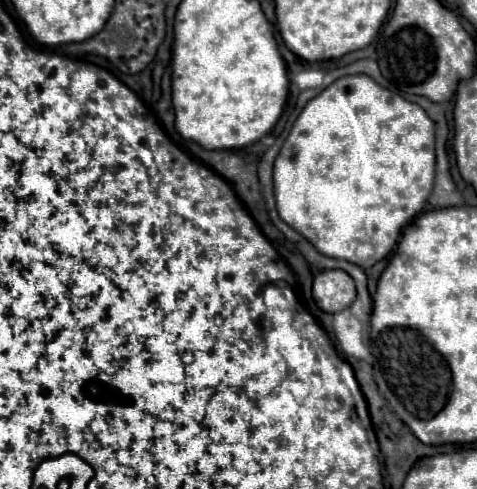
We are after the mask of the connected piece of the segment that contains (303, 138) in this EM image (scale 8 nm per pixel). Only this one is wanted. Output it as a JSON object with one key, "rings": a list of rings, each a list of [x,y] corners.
{"rings":[[[369,75],[341,77],[311,99],[293,123],[273,167],[279,217],[309,239],[319,253],[345,259],[363,269],[392,252],[401,229],[423,211],[433,177],[433,121],[417,103],[381,87]]]}

